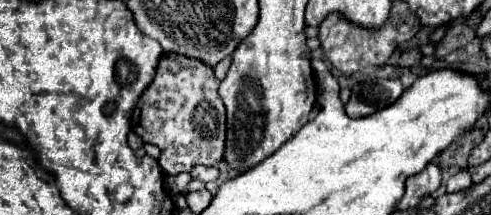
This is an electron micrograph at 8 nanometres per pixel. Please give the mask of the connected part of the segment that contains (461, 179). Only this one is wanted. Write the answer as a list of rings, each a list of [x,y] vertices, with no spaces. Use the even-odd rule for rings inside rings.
[[[462,169],[460,172],[452,176],[447,184],[447,193],[454,193],[469,189],[473,183],[469,171],[467,169]]]

